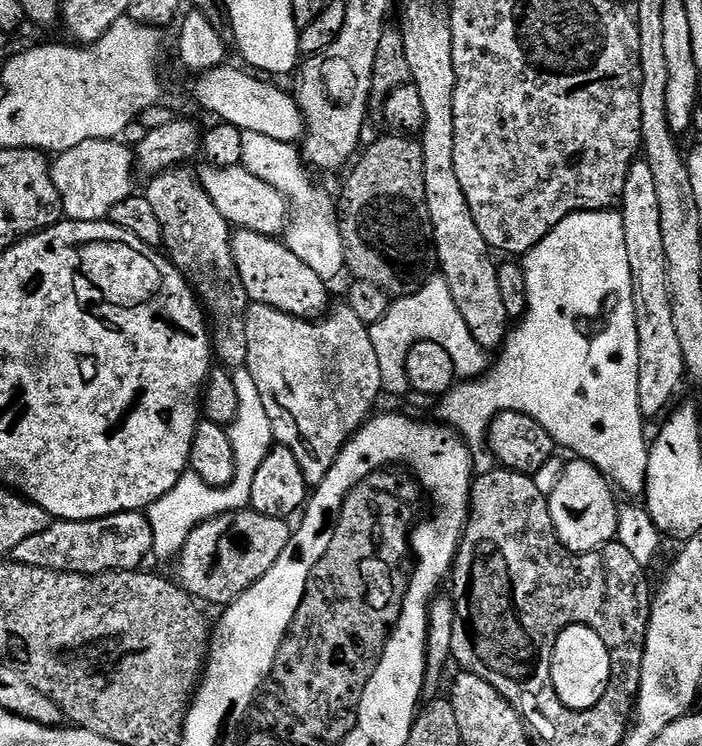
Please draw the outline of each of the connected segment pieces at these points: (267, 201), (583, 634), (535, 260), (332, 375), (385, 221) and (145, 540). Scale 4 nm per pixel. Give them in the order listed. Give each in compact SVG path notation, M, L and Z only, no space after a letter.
M204 166L204 169L198 172L198 179L206 190L206 194L210 194L210 200L214 202L214 206L218 206L222 218L226 218L233 229L279 237L288 227L290 221L289 199L270 183L248 173L244 167Z
M574 624L564 628L552 651L552 685L556 696L570 710L590 710L602 698L610 682L610 654L595 630Z
M605 210L603 212L575 212L570 214L542 242L535 244L523 257L522 267L526 274L526 294L528 295L528 312L524 319L519 321L509 331L507 340L502 345L504 356L495 357L489 371L485 372L480 384L480 404L488 414L498 412L521 412L538 422L561 449L569 448L573 457L587 460L589 464L608 477L609 481L621 493L629 492L639 497L644 490L646 470L648 469L649 441L644 441L644 424L646 417L640 412L640 399L638 398L638 330L636 329L636 299L632 296L632 271L630 270L630 257L626 255L626 234L622 230L622 218L619 211Z
M252 304L246 318L246 342L250 342L250 354L246 367L250 378L254 378L254 383L258 386L258 394L262 394L262 406L266 406L266 414L270 418L273 441L279 447L288 448L290 454L298 458L298 466L302 466L302 474L310 486L320 484L326 478L326 474L330 474L330 466L334 466L334 462L344 449L344 444L352 433L358 431L364 421L373 415L372 407L375 406L376 399L382 396L382 370L378 370L378 357L374 355L374 342L370 342L369 325L364 324L362 318L358 318L358 314L354 314L352 308L347 306L335 308L333 307L323 318L303 320L278 308L271 308L265 304Z
M384 134L351 165L352 173L338 193L339 223L345 244L347 271L357 280L374 282L393 298L408 296L428 283L437 271L436 242L432 238L432 219L426 202L424 159L419 139L408 134Z
M143 511L119 512L113 516L103 516L97 520L56 520L42 534L34 534L34 538L26 538L10 554L11 559L19 564L29 564L35 568L45 568L55 572L73 572L83 576L97 576L103 572L130 572L141 567L140 564L149 555L153 555L154 534Z

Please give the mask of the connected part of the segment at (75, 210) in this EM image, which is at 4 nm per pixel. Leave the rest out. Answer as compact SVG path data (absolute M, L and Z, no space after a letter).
M119 139L91 140L74 146L74 150L59 153L51 161L52 177L58 186L62 198L64 216L78 222L108 220L114 206L134 194L132 172L134 176L134 152Z

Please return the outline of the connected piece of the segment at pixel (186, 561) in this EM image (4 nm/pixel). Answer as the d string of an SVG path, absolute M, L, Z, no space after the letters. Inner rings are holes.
M251 510L216 516L213 520L202 522L186 538L175 561L175 579L180 587L205 605L233 604L246 589L254 586L254 582L272 569L278 558L282 558L282 550L286 550L293 531L293 525L287 519L270 518Z

